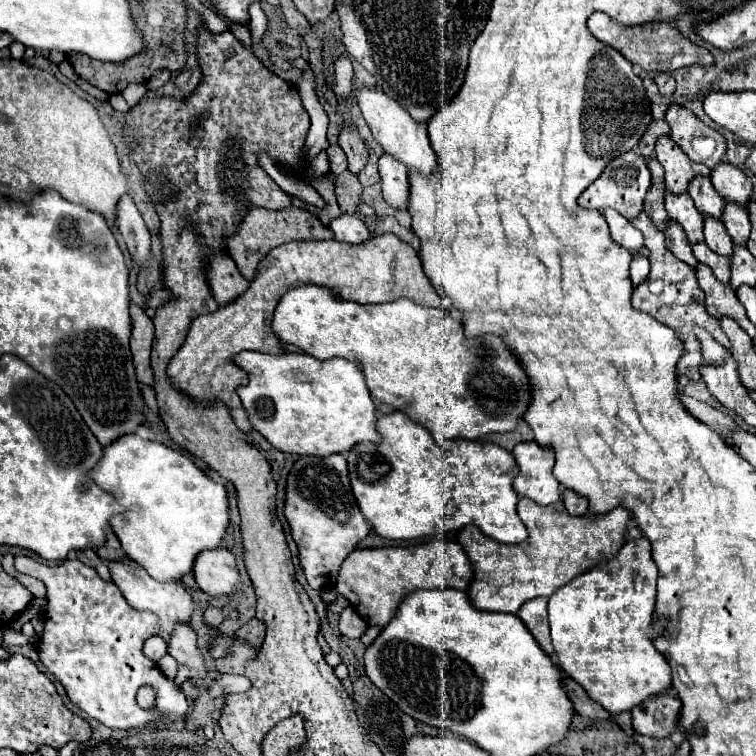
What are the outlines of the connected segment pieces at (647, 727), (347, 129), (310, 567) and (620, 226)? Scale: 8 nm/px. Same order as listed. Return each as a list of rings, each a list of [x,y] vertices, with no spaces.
[[[670,692],[652,698],[652,702],[644,702],[644,706],[632,710],[634,730],[642,736],[668,738],[678,726],[680,710],[682,702]]]
[[[350,118],[344,120],[344,128],[340,132],[338,142],[340,142],[340,148],[348,156],[348,170],[352,174],[358,174],[368,162],[368,146],[360,138],[360,134],[358,134],[358,130],[356,130],[356,126],[354,126],[354,122]]]
[[[300,456],[288,476],[284,514],[292,538],[298,544],[300,566],[308,584],[314,590],[332,590],[342,562],[370,532],[370,526],[352,494],[344,456]]]
[[[612,208],[602,210],[602,216],[604,216],[606,222],[608,222],[608,228],[610,228],[610,234],[612,234],[614,242],[622,244],[622,246],[628,248],[630,252],[642,248],[644,236],[640,234],[640,230],[636,230],[636,228],[632,226],[630,220],[626,220],[622,214],[618,214],[618,212],[612,210]]]

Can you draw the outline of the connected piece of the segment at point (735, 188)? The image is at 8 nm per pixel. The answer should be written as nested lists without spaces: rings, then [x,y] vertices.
[[[730,162],[716,164],[710,172],[710,182],[724,200],[740,202],[744,206],[752,198],[752,180]]]

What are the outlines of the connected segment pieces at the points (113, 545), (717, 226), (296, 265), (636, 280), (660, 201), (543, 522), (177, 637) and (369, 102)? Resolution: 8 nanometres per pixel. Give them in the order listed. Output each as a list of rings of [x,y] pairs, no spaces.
[[[108,530],[108,538],[106,538],[106,544],[98,550],[98,556],[104,560],[104,562],[114,562],[114,560],[124,560],[126,554],[120,546],[120,540],[116,538],[116,534],[112,530]]]
[[[704,216],[704,242],[722,256],[732,256],[732,240],[724,230],[724,224],[712,216]]]
[[[382,234],[364,244],[344,244],[338,240],[322,242],[288,242],[262,258],[256,278],[248,290],[236,300],[220,306],[212,314],[192,320],[188,336],[172,362],[168,364],[168,376],[184,394],[192,394],[198,402],[208,398],[220,398],[226,406],[242,406],[236,396],[236,386],[248,384],[248,374],[232,362],[232,358],[244,350],[282,354],[284,344],[272,330],[272,312],[282,294],[290,288],[314,284],[334,290],[340,298],[358,304],[380,304],[396,298],[412,298],[424,306],[442,308],[442,298],[434,292],[432,282],[422,270],[422,262],[416,250],[398,240],[394,234]]]
[[[632,258],[632,264],[630,264],[632,284],[638,286],[648,276],[648,270],[650,270],[650,264],[648,264],[646,258]]]
[[[648,158],[646,166],[652,174],[652,186],[644,198],[644,212],[652,218],[652,222],[656,222],[660,230],[664,230],[668,222],[668,214],[664,214],[664,170],[656,158]]]
[[[528,498],[518,502],[518,510],[528,528],[528,538],[520,544],[500,544],[476,530],[476,526],[466,526],[458,532],[458,540],[474,566],[468,596],[480,610],[510,614],[518,612],[518,618],[526,624],[542,650],[556,660],[548,626],[548,598],[536,596],[552,596],[560,586],[568,584],[578,574],[612,558],[624,544],[626,526],[632,516],[624,508],[614,508],[608,514],[570,516],[562,502],[540,506]]]
[[[176,626],[176,634],[172,634],[168,642],[168,652],[178,660],[178,666],[180,666],[176,684],[180,682],[180,678],[206,678],[208,676],[204,656],[198,648],[196,632],[190,626]]]
[[[360,88],[356,96],[358,96],[358,106],[362,110],[362,116],[368,122],[372,136],[382,146],[382,150],[386,154],[394,156],[398,162],[402,162],[408,168],[408,172],[418,172],[424,178],[430,178],[438,168],[438,156],[430,144],[426,124],[414,122],[410,118],[410,114],[402,106],[398,106],[396,100],[388,98],[386,94],[382,94],[378,90]]]

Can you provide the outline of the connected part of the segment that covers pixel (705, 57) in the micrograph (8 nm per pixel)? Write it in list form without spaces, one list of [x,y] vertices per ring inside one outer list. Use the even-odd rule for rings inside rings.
[[[596,12],[590,16],[588,20],[588,28],[590,32],[604,44],[616,48],[618,52],[622,52],[624,58],[628,58],[632,64],[650,72],[650,74],[658,74],[658,72],[672,72],[678,70],[682,66],[690,66],[690,64],[714,64],[714,56],[710,54],[708,48],[694,44],[690,38],[682,36],[682,32],[666,22],[660,24],[644,24],[644,26],[622,26],[618,22],[612,22],[606,14]]]

